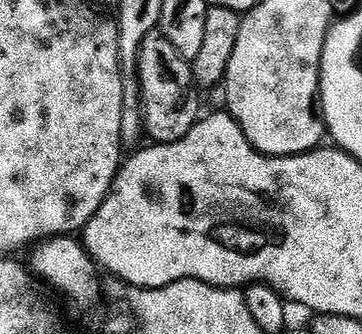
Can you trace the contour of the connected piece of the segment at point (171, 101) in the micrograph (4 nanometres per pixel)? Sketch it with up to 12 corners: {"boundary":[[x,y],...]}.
{"boundary":[[162,31],[141,41],[148,140],[172,143],[200,118],[190,62]]}

